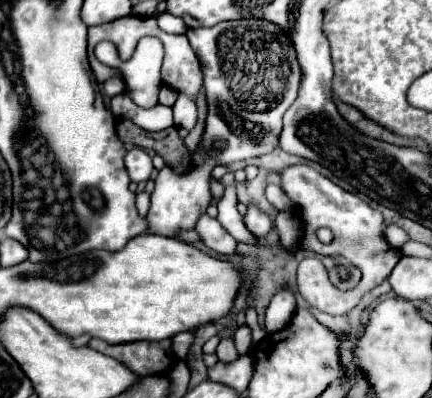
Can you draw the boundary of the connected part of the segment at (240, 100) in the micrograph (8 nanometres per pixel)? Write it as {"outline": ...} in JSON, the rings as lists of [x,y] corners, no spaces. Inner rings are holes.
{"outline":[[[261,18],[227,20],[211,28],[187,30],[187,38],[201,62],[207,118],[201,142],[191,154],[191,170],[175,174],[165,166],[155,180],[147,220],[149,230],[163,236],[173,236],[181,228],[191,230],[199,214],[207,210],[213,200],[209,190],[213,166],[245,162],[279,146],[281,118],[295,102],[303,78],[295,46],[289,46],[287,34],[273,22]]]}

